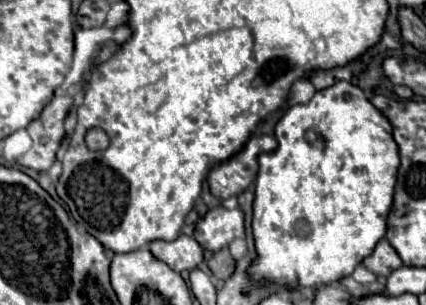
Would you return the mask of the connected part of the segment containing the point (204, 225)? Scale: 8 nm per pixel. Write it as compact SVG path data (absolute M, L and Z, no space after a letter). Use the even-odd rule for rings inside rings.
M213 207L207 211L203 219L195 225L193 237L199 241L203 249L219 251L223 247L229 247L233 239L245 239L245 217L239 207L225 209L225 207Z

